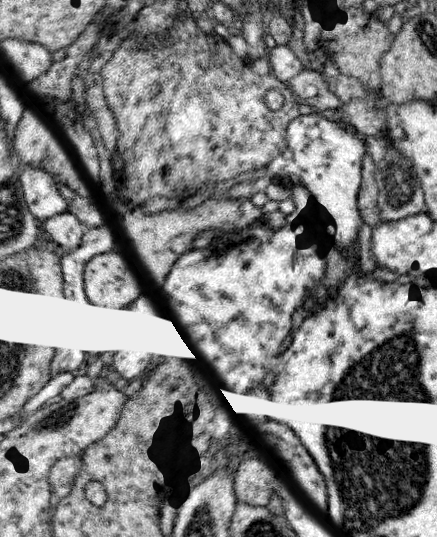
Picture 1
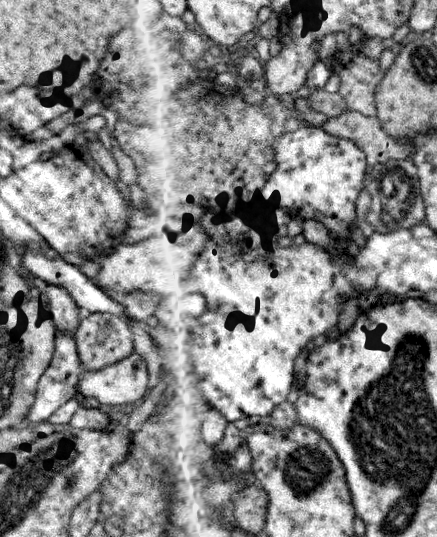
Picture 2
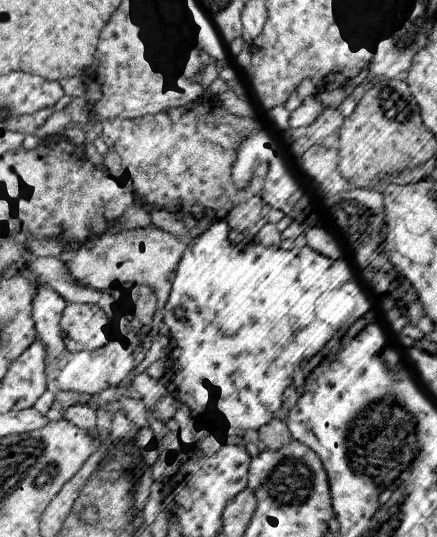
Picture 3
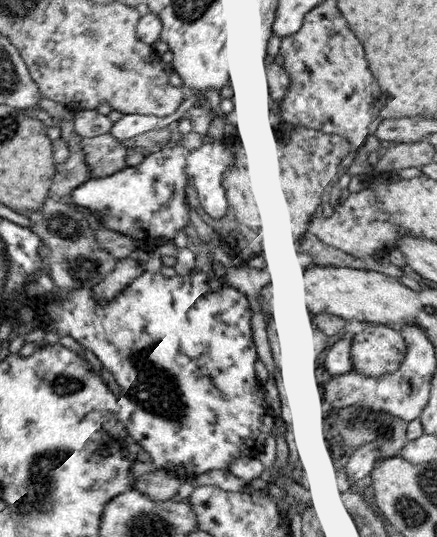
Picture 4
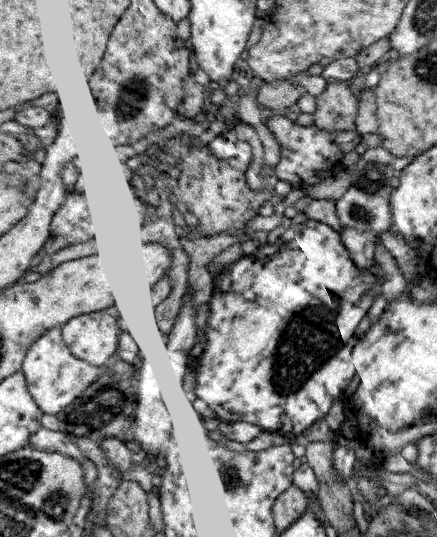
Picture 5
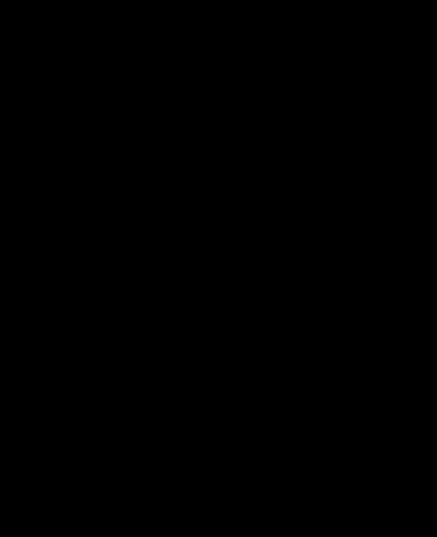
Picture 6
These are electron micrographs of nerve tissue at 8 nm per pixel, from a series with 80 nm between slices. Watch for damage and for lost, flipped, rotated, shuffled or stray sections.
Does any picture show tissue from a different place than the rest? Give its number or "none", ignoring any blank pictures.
none

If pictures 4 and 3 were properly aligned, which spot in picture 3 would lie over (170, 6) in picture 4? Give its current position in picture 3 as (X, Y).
(234, 0)

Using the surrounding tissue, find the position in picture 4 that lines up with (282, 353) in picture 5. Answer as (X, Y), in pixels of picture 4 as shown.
(187, 399)

